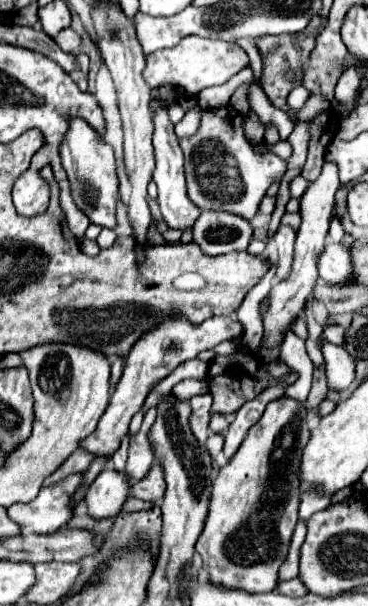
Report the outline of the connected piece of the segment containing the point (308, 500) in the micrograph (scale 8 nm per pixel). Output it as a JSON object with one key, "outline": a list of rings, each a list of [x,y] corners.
{"outline":[[[308,487],[302,493],[302,501],[300,501],[300,507],[298,507],[298,517],[300,517],[300,521],[308,521],[316,511],[326,509],[328,505],[330,505],[328,497],[322,497],[318,491]]]}

